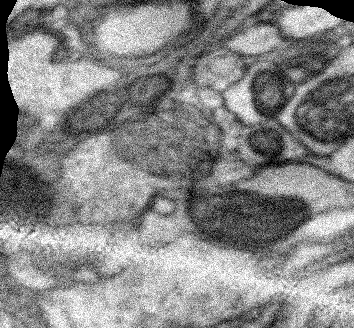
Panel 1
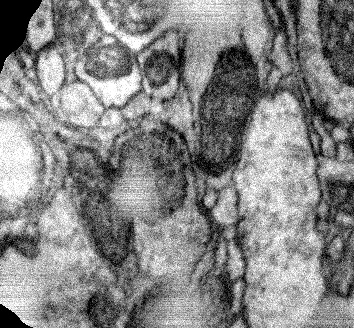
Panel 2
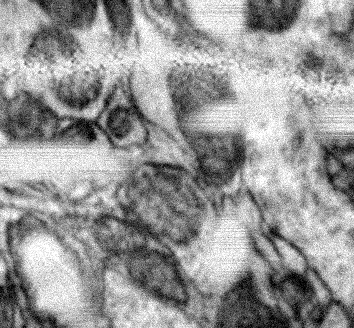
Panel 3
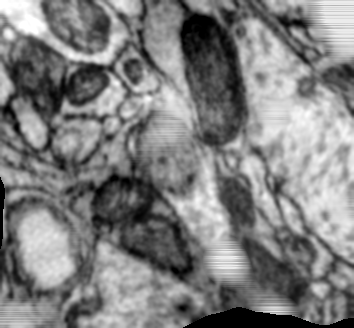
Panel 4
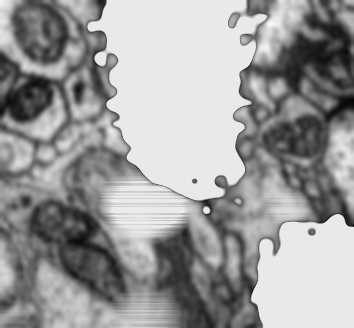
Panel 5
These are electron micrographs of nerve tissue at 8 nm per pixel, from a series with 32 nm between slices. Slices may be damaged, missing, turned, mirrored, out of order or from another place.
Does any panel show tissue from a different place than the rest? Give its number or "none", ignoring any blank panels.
none

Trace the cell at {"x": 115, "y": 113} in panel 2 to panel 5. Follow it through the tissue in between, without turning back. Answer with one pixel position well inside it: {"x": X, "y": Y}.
{"x": 46, "y": 154}

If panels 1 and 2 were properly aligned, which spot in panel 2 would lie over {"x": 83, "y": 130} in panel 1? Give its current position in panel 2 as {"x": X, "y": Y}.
{"x": 124, "y": 243}

